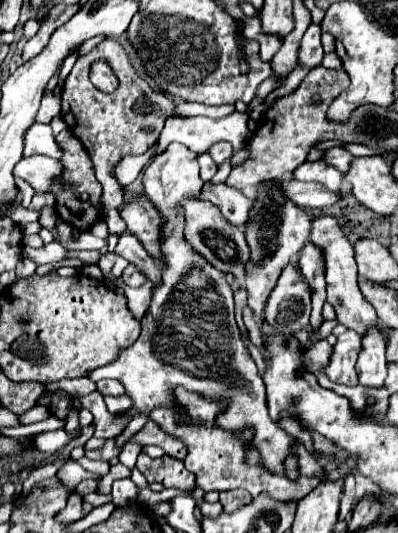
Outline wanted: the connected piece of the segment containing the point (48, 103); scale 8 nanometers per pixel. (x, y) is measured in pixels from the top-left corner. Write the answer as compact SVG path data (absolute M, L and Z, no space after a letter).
M62 64L60 65L58 72L50 79L44 89L41 105L37 113L36 121L33 125L37 125L37 122L50 124L52 119L61 113L61 99L53 98L51 93L51 90L58 84L61 67Z

